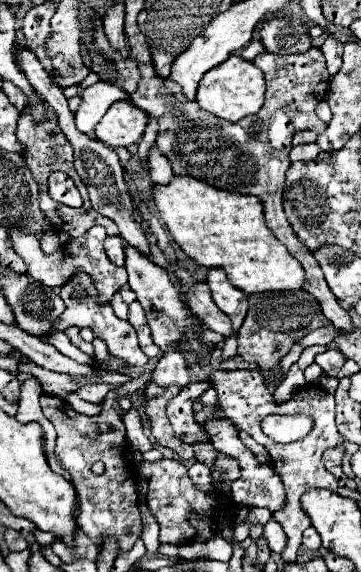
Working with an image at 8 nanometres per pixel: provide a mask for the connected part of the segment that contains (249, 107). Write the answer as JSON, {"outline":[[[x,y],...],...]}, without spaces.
{"outline":[[[231,55],[227,61],[215,65],[215,69],[209,69],[199,81],[197,89],[197,103],[203,105],[203,109],[233,123],[239,121],[241,117],[257,113],[263,105],[263,99],[265,99],[265,77],[261,69],[239,55]]]}

